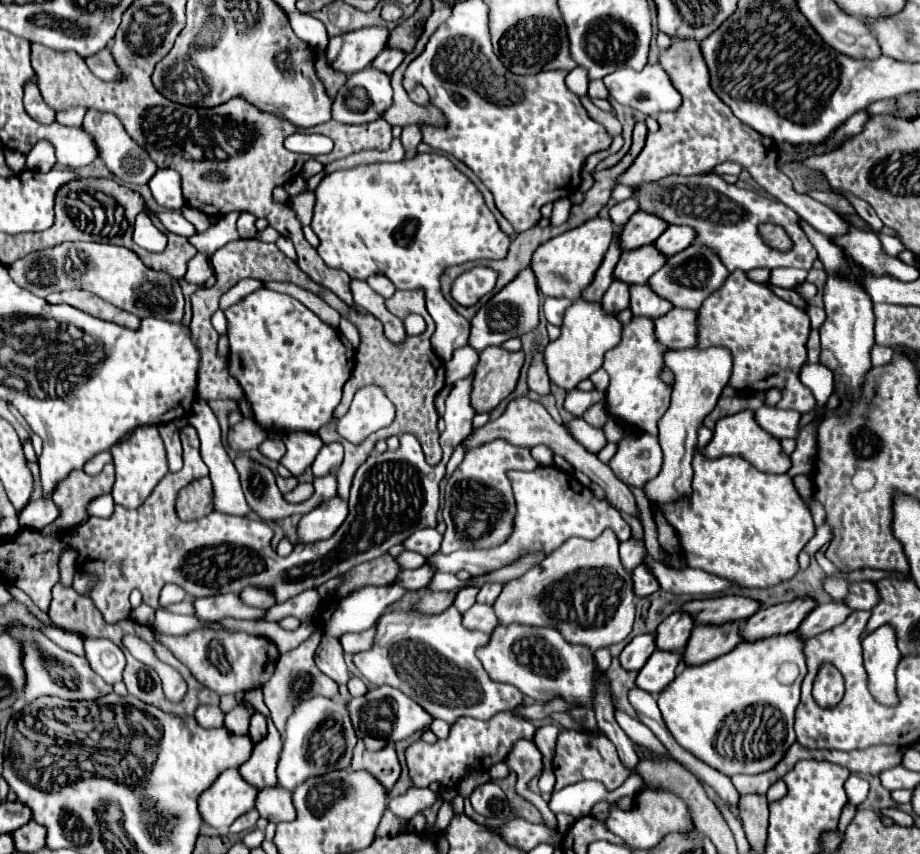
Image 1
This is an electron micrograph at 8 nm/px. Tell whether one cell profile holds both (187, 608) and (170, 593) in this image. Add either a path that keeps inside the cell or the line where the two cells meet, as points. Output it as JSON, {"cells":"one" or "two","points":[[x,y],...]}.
{"cells":"two","points":[[168,608],[171,604],[182,602],[188,595]]}

